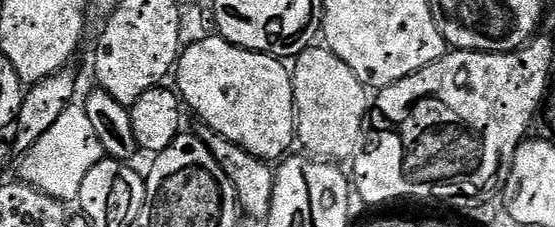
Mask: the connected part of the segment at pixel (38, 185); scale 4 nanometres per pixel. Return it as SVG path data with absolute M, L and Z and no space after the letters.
M74 102L21 156L18 161L18 179L31 188L36 188L38 192L49 194L49 198L75 202L81 194L81 182L85 182L85 174L89 174L89 170L93 170L93 166L97 166L97 162L103 159L105 153L101 146L101 138L97 138L89 122L89 114L85 114L82 103Z

